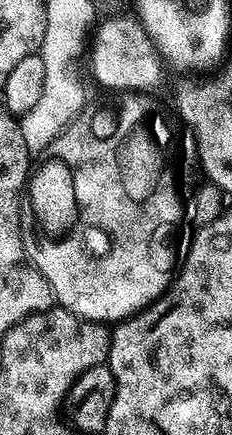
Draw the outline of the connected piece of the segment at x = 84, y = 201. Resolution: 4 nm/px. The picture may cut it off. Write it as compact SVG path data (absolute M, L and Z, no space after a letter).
M83 114L76 117L71 124L65 128L62 134L58 134L58 138L54 138L54 142L50 142L46 154L56 154L60 156L68 168L72 168L72 176L70 176L70 184L72 184L72 196L74 196L74 218L68 226L64 226L62 230L49 230L47 235L51 238L44 238L40 244L40 253L35 253L34 263L39 268L40 273L46 278L46 282L50 282L52 287L52 295L55 303L61 308L67 308L75 316L80 316L84 320L99 320L101 322L119 322L127 320L130 316L135 316L137 312L141 312L143 308L155 302L167 290L168 285L172 283L178 271L178 252L176 256L176 231L180 228L180 223L186 220L186 204L180 199L181 193L177 192L160 192L160 196L152 196L152 200L148 200L148 204L132 204L128 200L120 200L120 196L116 196L116 163L112 160L112 148L116 145L116 128L108 128L106 125L100 128L100 140L96 140L96 136L92 136L92 132L86 126L88 119Z

